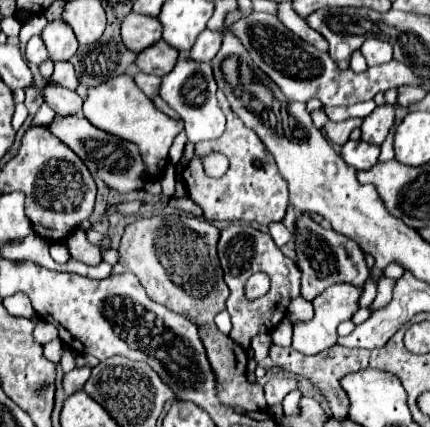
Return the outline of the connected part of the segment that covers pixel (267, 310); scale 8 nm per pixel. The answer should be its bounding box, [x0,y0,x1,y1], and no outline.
[218,223,300,349]

